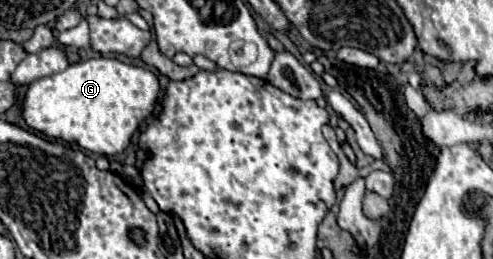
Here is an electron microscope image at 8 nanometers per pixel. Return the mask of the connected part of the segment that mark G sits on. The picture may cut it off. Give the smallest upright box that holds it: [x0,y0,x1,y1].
[21,58,159,156]

